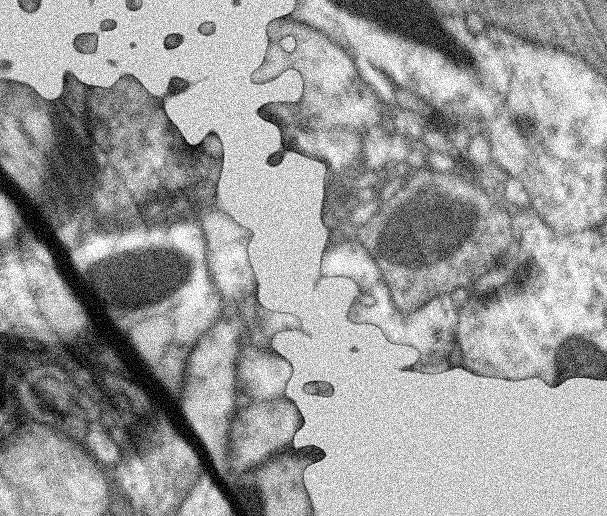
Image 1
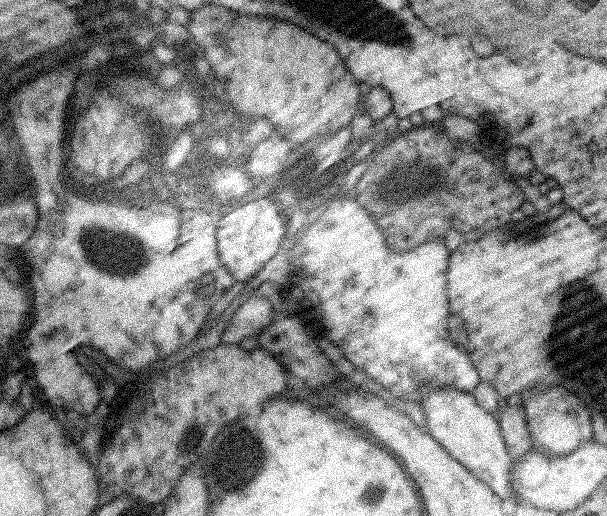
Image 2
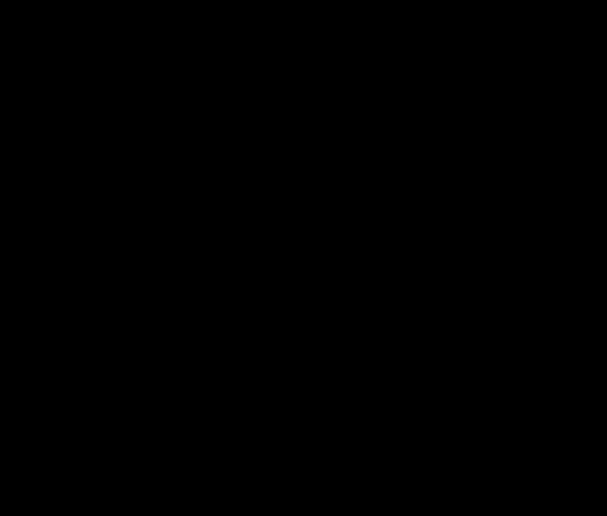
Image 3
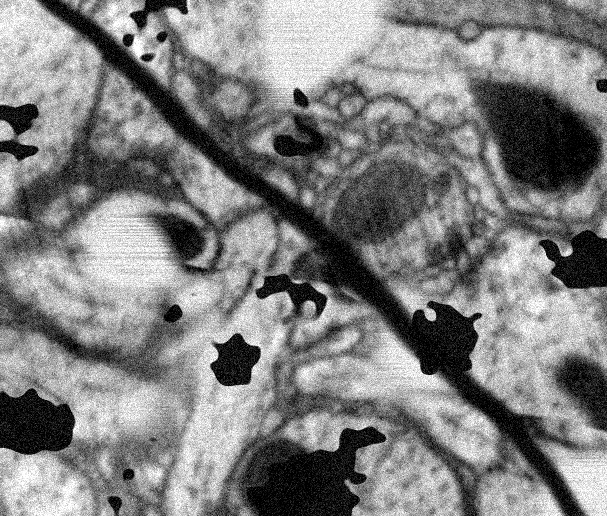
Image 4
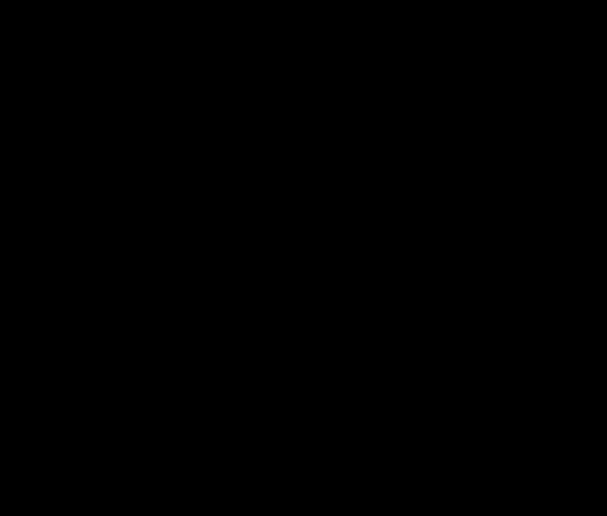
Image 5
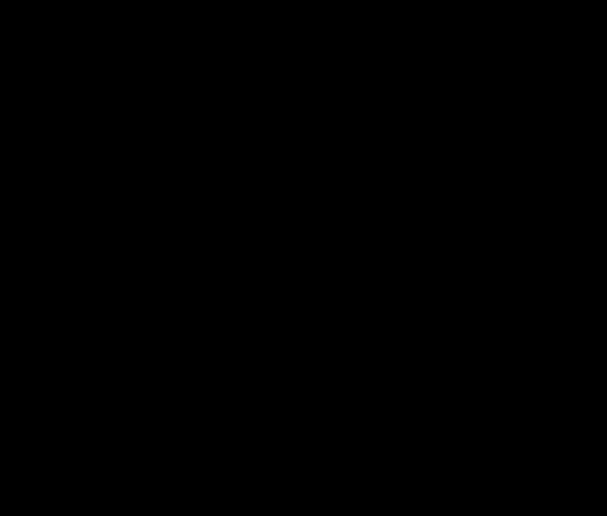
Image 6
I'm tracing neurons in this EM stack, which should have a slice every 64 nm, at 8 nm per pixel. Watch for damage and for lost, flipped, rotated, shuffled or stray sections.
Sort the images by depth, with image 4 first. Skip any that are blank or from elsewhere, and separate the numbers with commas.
4, 1, 2

